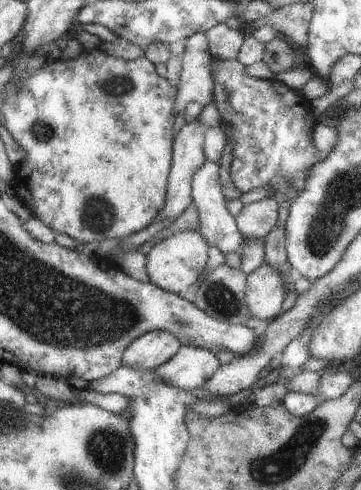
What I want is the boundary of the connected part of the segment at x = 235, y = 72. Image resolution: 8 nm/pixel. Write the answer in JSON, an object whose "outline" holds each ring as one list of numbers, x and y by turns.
{"outline":[[211,57,209,61,211,81,213,81,213,93,211,99,215,109,219,112,220,122,231,133,231,164,229,175,233,187,245,193,251,189,269,189,278,197,283,196,287,203,295,199,295,195,303,189,307,169,319,161,319,157,325,157,325,152,320,152,311,143,312,127,307,125,308,100,296,89,288,89,279,81,255,79,245,75,243,66,236,59,222,60]]}

